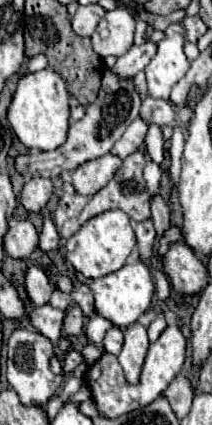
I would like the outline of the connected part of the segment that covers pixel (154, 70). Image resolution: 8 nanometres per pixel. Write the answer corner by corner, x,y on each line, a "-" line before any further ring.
174,22
164,30
164,40
156,44
156,56
144,68
148,80
148,92
152,98
168,100
172,86
184,78
190,62
184,54
186,28
182,22

